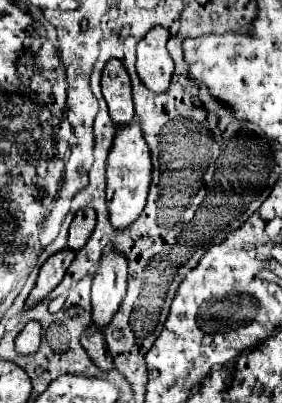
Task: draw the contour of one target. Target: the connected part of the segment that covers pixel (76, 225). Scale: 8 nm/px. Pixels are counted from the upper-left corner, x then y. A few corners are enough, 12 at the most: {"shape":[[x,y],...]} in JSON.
{"shape":[[77,211],[67,247],[79,251],[95,229],[95,211]]}

